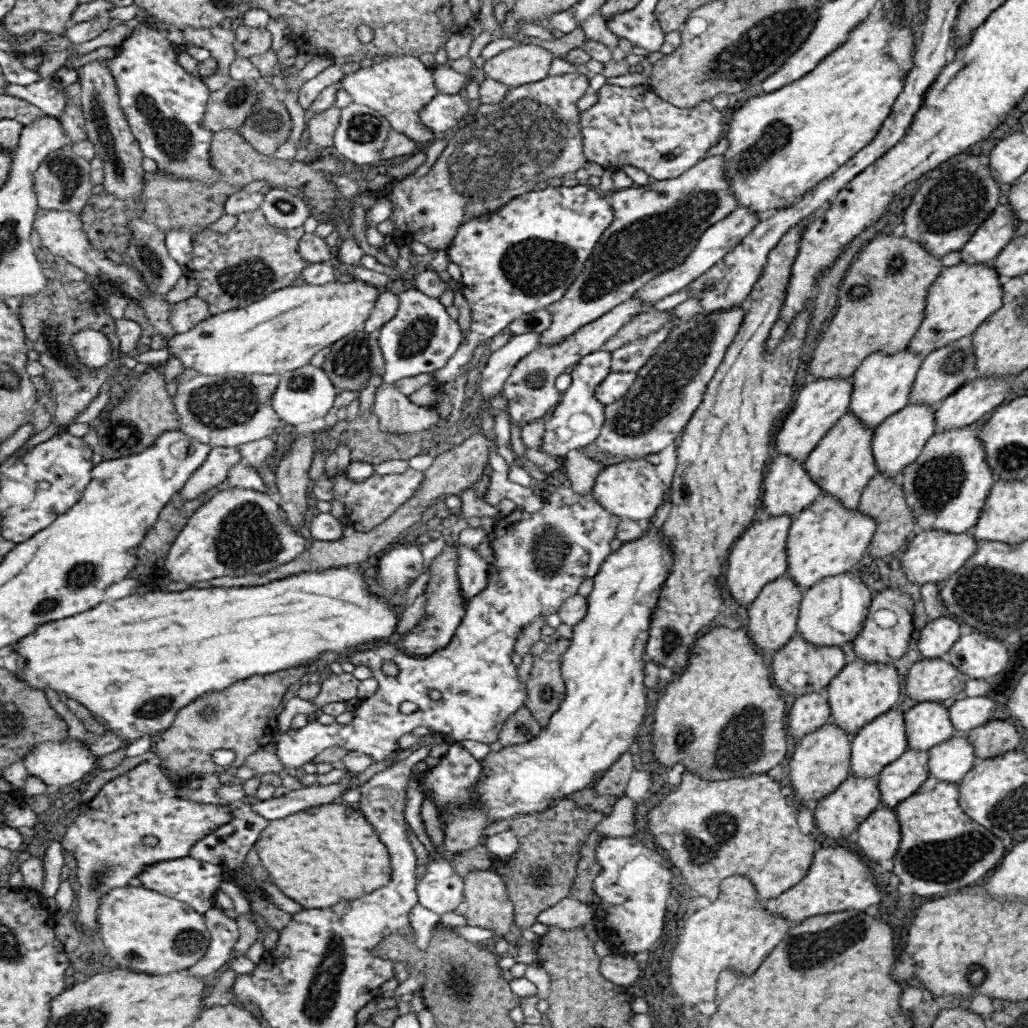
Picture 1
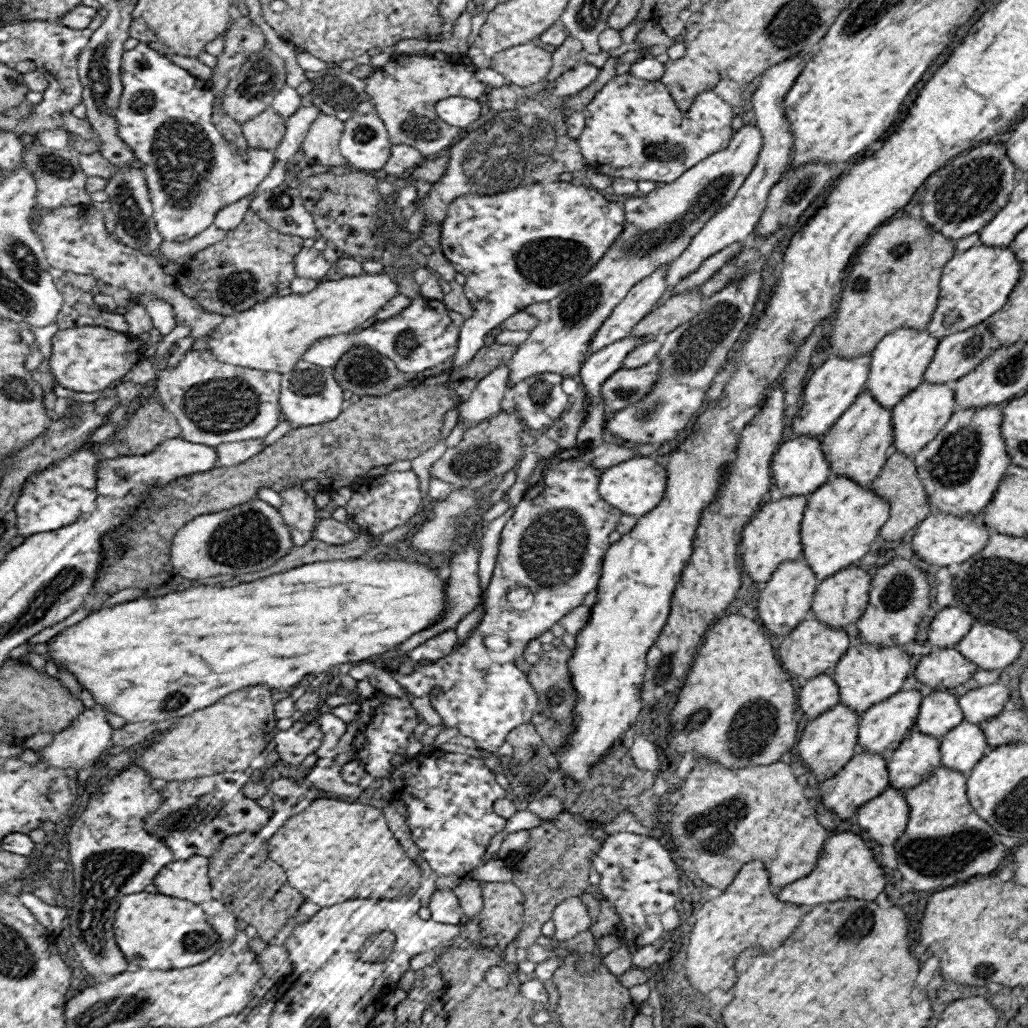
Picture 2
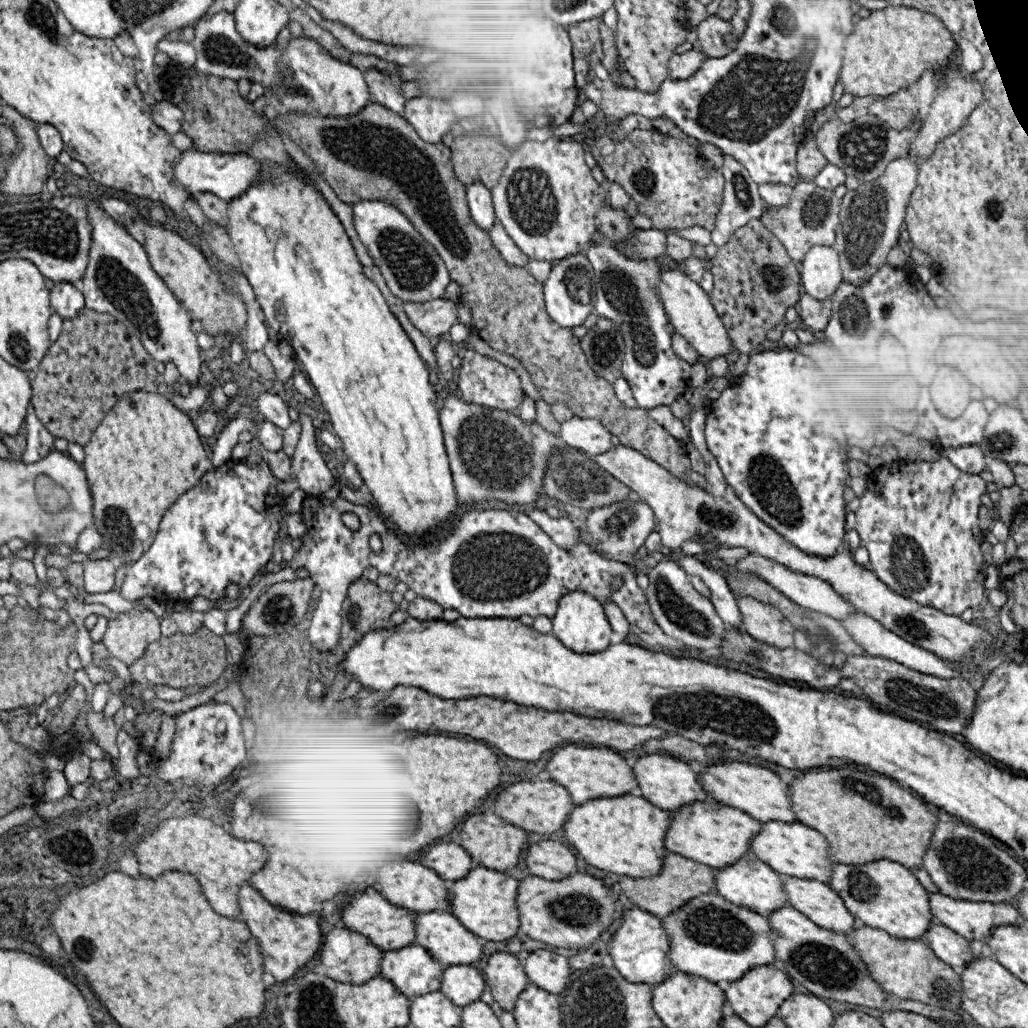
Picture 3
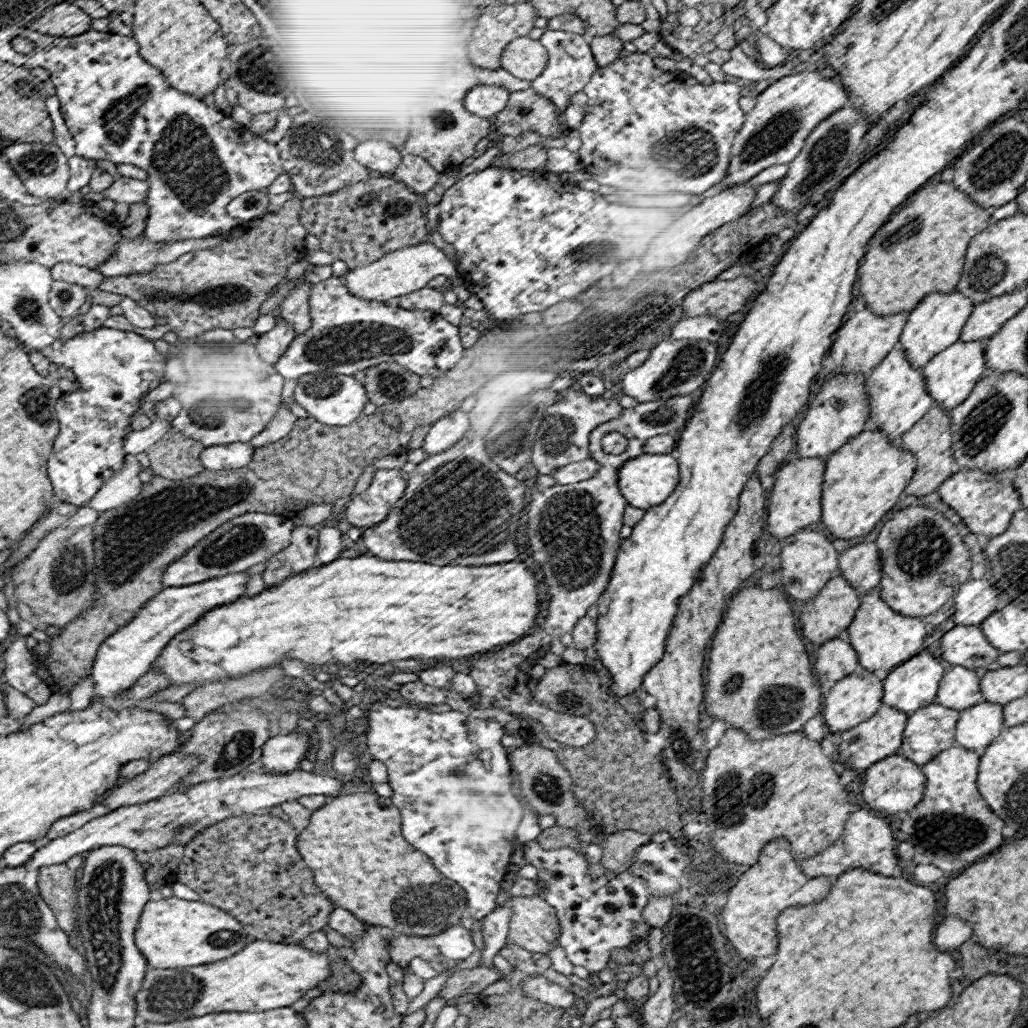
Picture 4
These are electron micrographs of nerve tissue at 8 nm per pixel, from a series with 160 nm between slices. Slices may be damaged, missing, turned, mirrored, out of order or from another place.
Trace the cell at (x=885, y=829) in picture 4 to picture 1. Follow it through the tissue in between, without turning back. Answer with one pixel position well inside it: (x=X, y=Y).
(x=838, y=880)

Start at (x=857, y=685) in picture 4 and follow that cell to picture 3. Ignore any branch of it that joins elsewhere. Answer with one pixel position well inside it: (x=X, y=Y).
(x=412, y=886)

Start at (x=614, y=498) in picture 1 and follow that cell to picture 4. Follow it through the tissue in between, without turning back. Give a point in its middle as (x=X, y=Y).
(x=644, y=482)

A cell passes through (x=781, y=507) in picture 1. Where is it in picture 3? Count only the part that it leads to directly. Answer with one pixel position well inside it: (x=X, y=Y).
(x=667, y=782)

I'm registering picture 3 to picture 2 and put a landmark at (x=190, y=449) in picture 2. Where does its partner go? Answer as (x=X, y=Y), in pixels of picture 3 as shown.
(x=482, y=185)

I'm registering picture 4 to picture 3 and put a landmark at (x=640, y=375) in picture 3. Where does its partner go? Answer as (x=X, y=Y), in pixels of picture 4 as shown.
(x=418, y=353)

